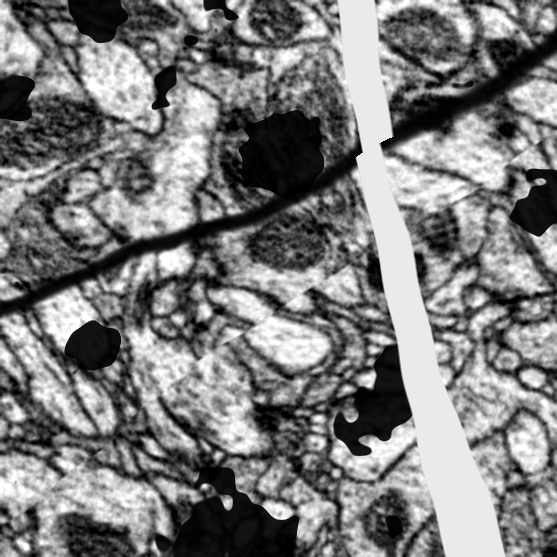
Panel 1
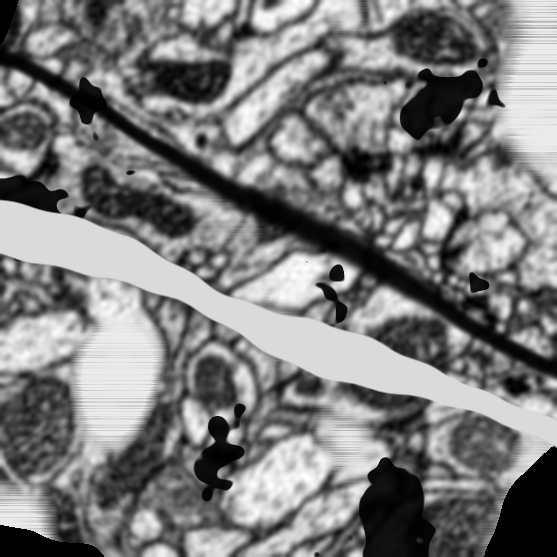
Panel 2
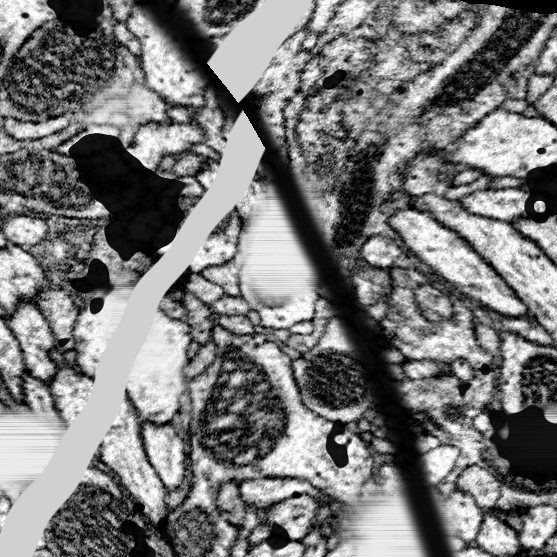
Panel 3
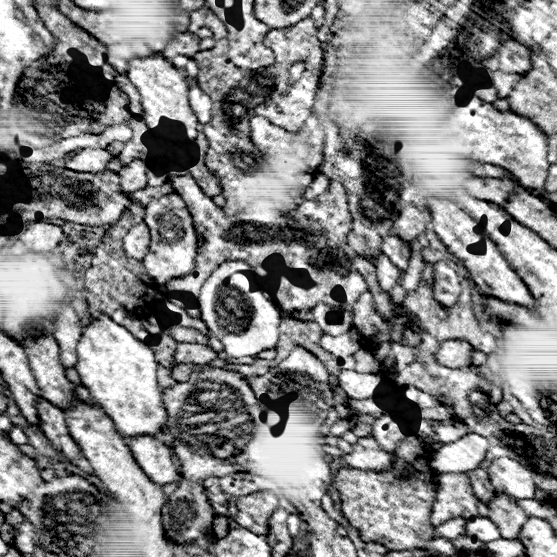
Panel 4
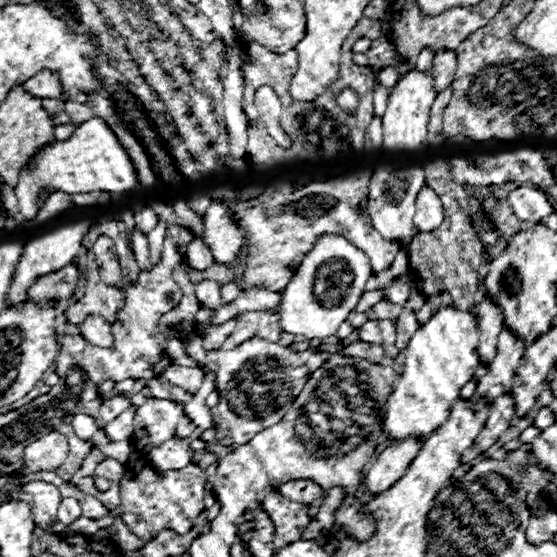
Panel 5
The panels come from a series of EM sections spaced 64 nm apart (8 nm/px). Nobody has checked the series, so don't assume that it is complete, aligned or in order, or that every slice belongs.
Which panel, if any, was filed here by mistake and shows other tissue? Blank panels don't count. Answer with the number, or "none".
none

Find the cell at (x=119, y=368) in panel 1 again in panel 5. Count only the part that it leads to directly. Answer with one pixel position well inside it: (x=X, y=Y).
(x=374, y=354)

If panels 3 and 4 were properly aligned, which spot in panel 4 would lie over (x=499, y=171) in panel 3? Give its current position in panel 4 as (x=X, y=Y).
(x=491, y=159)

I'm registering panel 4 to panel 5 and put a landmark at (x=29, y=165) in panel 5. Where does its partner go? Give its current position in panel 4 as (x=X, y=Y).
(x=532, y=142)

